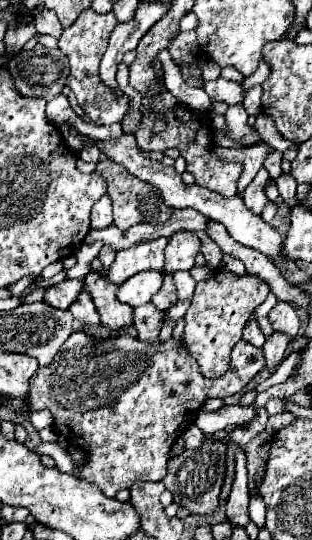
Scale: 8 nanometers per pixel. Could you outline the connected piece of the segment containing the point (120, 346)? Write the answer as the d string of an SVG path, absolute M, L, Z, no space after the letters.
M77 330L77 332L73 332L73 334L65 340L65 344L61 346L61 350L59 350L59 354L55 356L55 360L53 360L51 364L47 364L47 366L39 366L39 370L37 370L37 372L33 374L33 378L29 380L29 396L27 396L27 402L25 402L25 408L23 408L21 414L31 414L31 412L37 412L37 410L49 410L49 412L53 414L57 432L59 432L61 436L65 436L67 442L69 442L71 446L81 448L83 452L89 454L89 462L83 466L81 478L85 478L85 480L97 484L105 496L115 498L115 494L117 494L119 490L131 488L131 484L135 484L135 482L141 482L141 480L153 480L153 482L157 482L157 480L161 480L161 478L167 474L169 448L171 448L173 442L183 434L183 430L187 428L187 424L189 424L189 420L193 418L193 414L199 412L199 408L203 406L203 400L205 400L205 398L225 398L225 396L231 396L231 394L241 392L243 386L245 386L263 366L265 366L265 358L263 358L261 348L255 348L255 346L251 346L249 342L241 340L241 342L237 342L237 346L233 348L233 356L231 356L231 362L229 362L229 370L227 370L223 376L219 376L219 378L207 378L207 376L201 374L197 360L193 360L193 356L189 356L189 352L185 350L183 340L179 342L179 346L175 346L173 340L169 340L169 342L163 344L163 346L159 344L159 340L155 340L153 344L145 344L145 342L141 342L141 340L137 340L137 338L131 338L131 336L117 336L117 338L109 338L109 340L97 338L97 340L95 340L95 338L87 336L85 332Z

